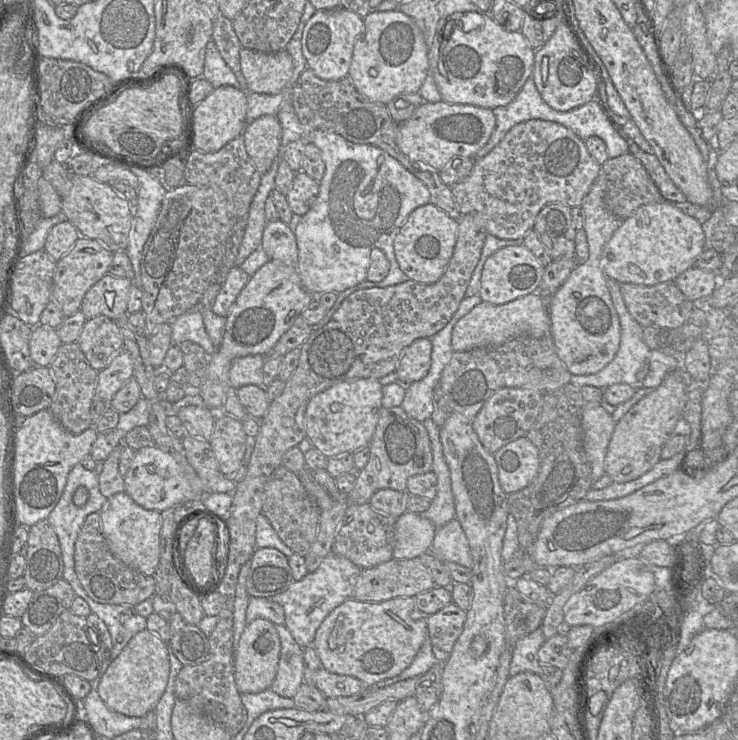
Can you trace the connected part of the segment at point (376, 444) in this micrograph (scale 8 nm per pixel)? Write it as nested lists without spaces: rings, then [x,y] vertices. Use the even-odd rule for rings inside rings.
[[[401,406],[382,408],[373,437],[369,443],[367,464],[357,472],[353,489],[346,499],[350,504],[369,503],[371,496],[380,489],[407,490],[407,479],[432,471],[432,447],[424,424],[410,417]]]

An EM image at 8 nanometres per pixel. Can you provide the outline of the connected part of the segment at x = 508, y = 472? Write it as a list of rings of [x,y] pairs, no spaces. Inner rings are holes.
[[[526,436],[502,446],[494,457],[499,483],[506,494],[528,486],[540,467],[538,449]]]

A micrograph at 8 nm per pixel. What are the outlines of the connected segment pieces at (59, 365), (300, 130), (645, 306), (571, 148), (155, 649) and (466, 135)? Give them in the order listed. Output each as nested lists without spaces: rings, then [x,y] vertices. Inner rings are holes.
[[[76,342],[62,344],[49,365],[55,382],[55,393],[49,407],[52,415],[71,434],[77,435],[92,427],[90,406],[95,395],[98,372],[87,361]]]
[[[290,95],[282,103],[276,117],[283,130],[281,147],[286,148],[296,140],[314,144],[320,149],[326,167],[319,182],[320,190],[315,203],[300,217],[294,229],[298,247],[296,268],[303,286],[314,296],[327,292],[342,292],[350,287],[360,288],[361,282],[366,280],[373,249],[380,249],[390,264],[387,276],[376,282],[375,286],[385,288],[407,281],[408,277],[396,261],[394,239],[409,214],[416,208],[430,203],[430,192],[425,184],[381,148],[369,144],[355,144],[339,134],[314,131],[303,126],[296,115]]]
[[[674,281],[653,286],[620,283],[620,291],[630,315],[644,328],[682,326],[695,307]]]
[[[532,119],[513,126],[490,153],[476,160],[465,180],[449,187],[461,215],[480,216],[489,235],[516,240],[523,239],[533,229],[538,213],[547,204],[560,202],[569,207],[581,206],[601,167],[587,150],[585,141],[572,130],[556,122]]]
[[[145,629],[138,632],[109,665],[98,685],[98,694],[105,705],[130,717],[142,717],[155,709],[164,694],[170,674],[168,643]]]
[[[424,102],[412,116],[398,125],[397,145],[411,160],[441,171],[453,159],[473,157],[490,139],[496,127],[492,109],[470,104]]]

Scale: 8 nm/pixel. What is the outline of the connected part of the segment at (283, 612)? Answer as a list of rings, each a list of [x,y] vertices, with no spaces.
[[[330,552],[318,568],[299,581],[294,581],[285,591],[271,597],[250,597],[246,611],[247,624],[263,618],[274,625],[285,625],[302,648],[313,646],[316,631],[324,619],[341,603],[352,597],[361,568],[349,559]]]

